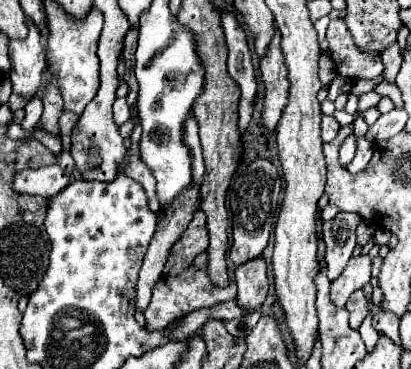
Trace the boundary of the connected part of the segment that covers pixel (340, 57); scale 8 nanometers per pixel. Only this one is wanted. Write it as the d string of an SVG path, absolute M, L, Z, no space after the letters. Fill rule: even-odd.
M342 19L330 21L326 37L330 43L328 53L336 65L336 73L356 81L356 79L374 79L384 71L380 55L358 51Z

